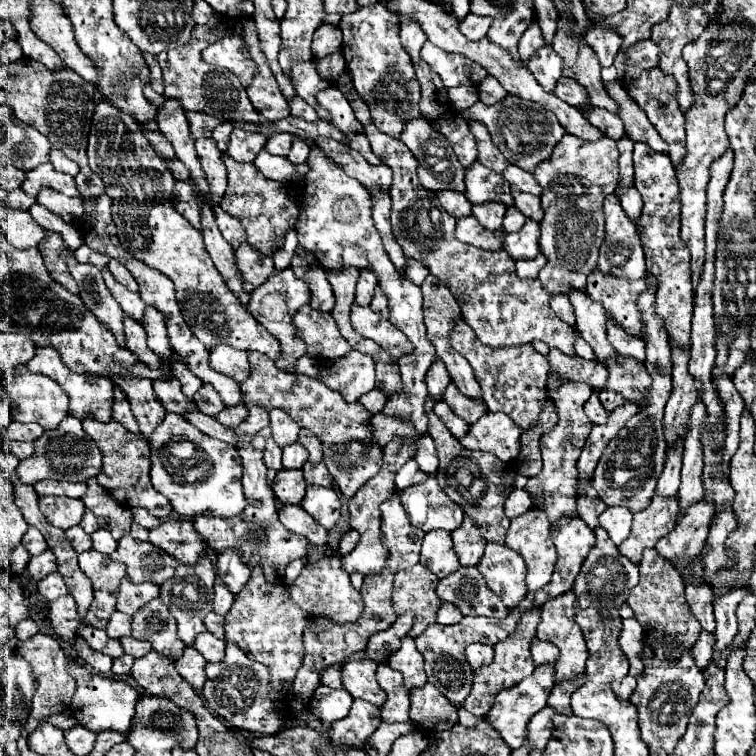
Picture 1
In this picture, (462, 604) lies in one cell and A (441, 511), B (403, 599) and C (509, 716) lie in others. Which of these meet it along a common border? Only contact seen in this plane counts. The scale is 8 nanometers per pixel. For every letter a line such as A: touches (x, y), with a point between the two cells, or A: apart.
A: apart
B: touches (436, 593)
C: apart

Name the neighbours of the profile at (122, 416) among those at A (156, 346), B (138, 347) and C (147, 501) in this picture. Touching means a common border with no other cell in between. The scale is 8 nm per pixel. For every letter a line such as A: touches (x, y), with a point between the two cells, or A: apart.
A: apart
B: apart
C: touches (125, 427)

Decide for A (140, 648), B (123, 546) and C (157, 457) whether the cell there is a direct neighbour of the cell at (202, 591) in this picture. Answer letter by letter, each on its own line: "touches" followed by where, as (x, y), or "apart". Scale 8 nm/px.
A: apart
B: touches (171, 578)
C: apart

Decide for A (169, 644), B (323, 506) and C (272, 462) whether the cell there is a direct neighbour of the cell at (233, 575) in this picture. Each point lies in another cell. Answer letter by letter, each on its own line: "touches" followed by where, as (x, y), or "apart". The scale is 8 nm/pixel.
A: apart
B: apart
C: apart

